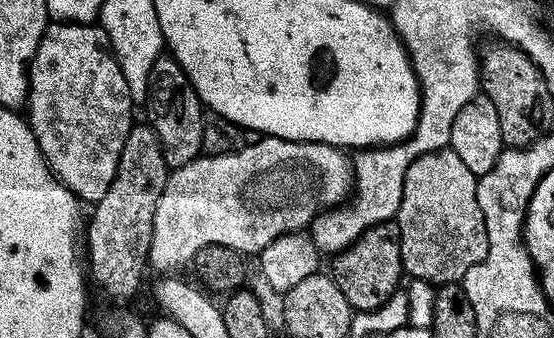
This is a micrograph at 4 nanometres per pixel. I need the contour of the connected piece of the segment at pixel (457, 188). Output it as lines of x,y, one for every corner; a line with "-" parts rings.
450,147
440,148
437,152
428,152
421,156
415,162
411,162
411,166
407,170
407,174
403,180
403,198
399,202
399,210
395,217
399,226
399,234
401,235
401,266
406,273
409,272
417,280
426,280
432,286
440,286
443,284
456,284
464,281
467,270
471,270
471,266
475,266
479,262
483,262
483,258
487,258
487,226
483,222
483,210
479,210
479,198
477,197
477,176
471,174
471,170
467,170
467,165
459,159
459,154
455,154

